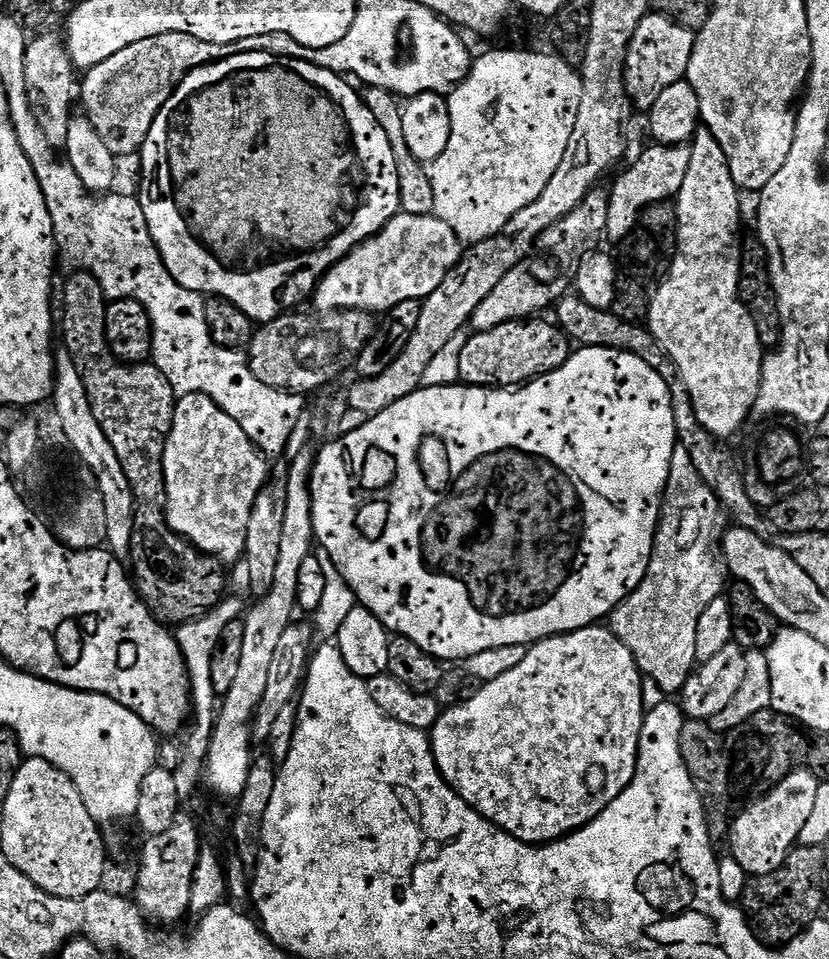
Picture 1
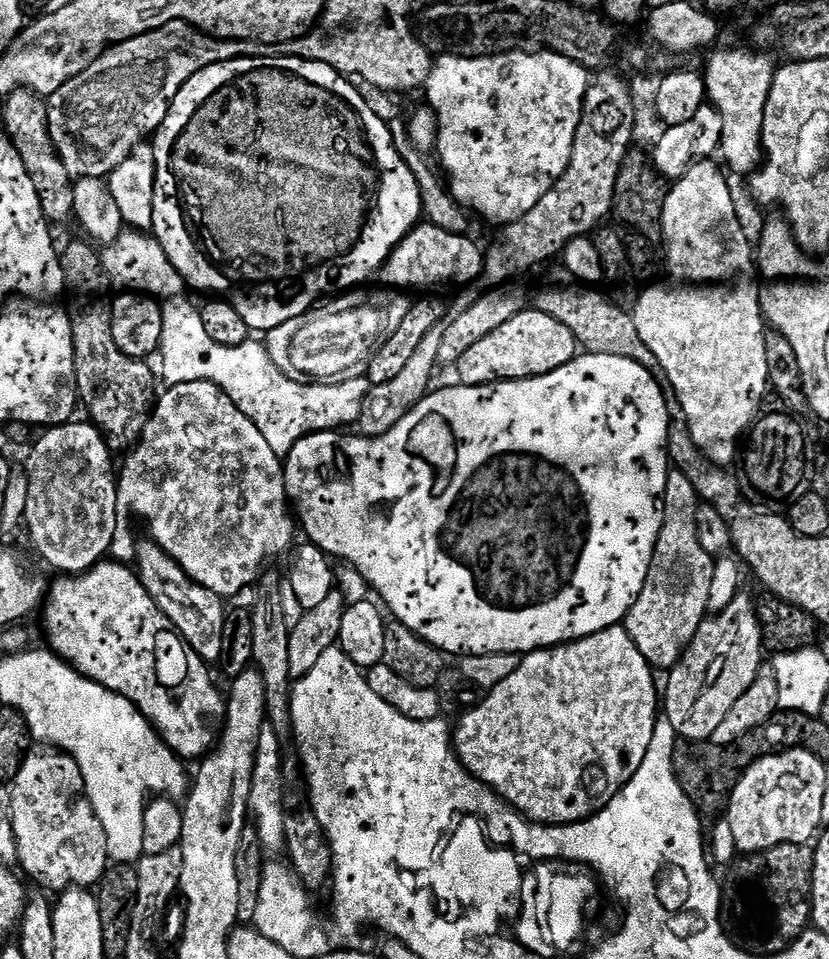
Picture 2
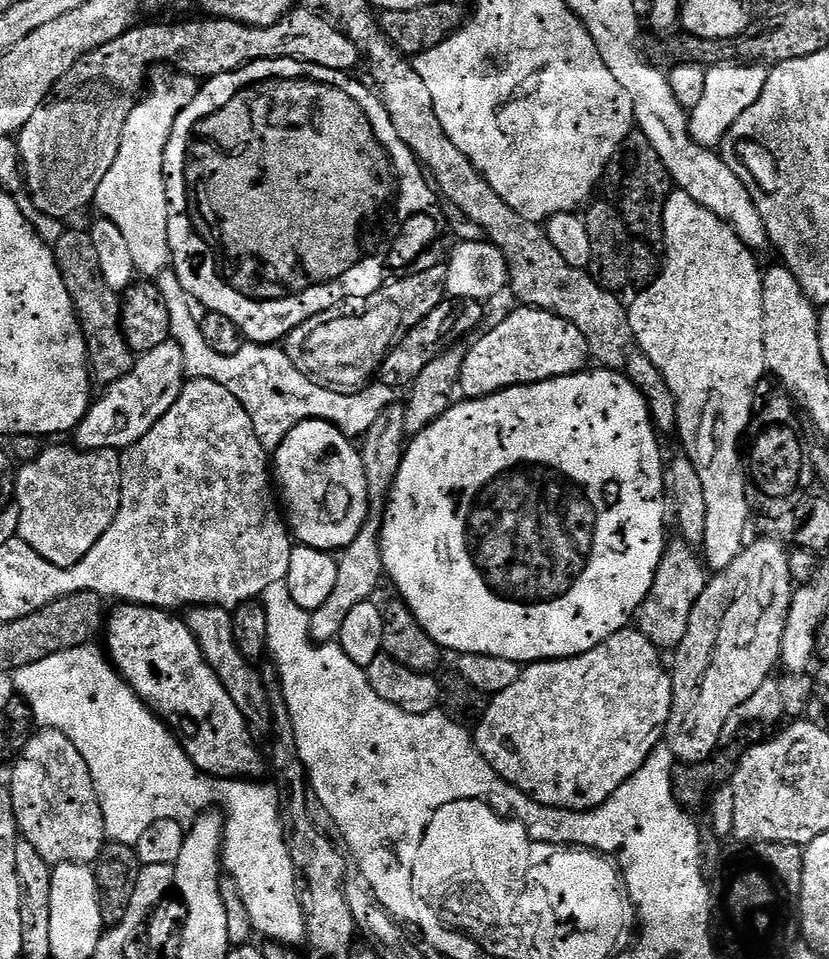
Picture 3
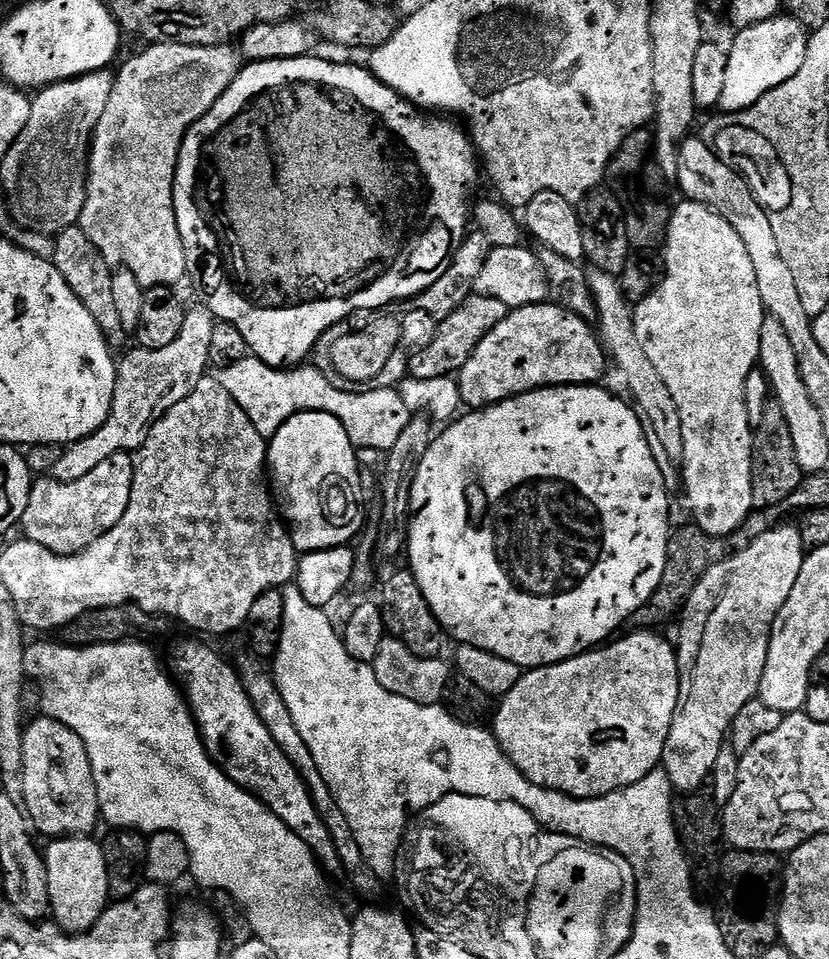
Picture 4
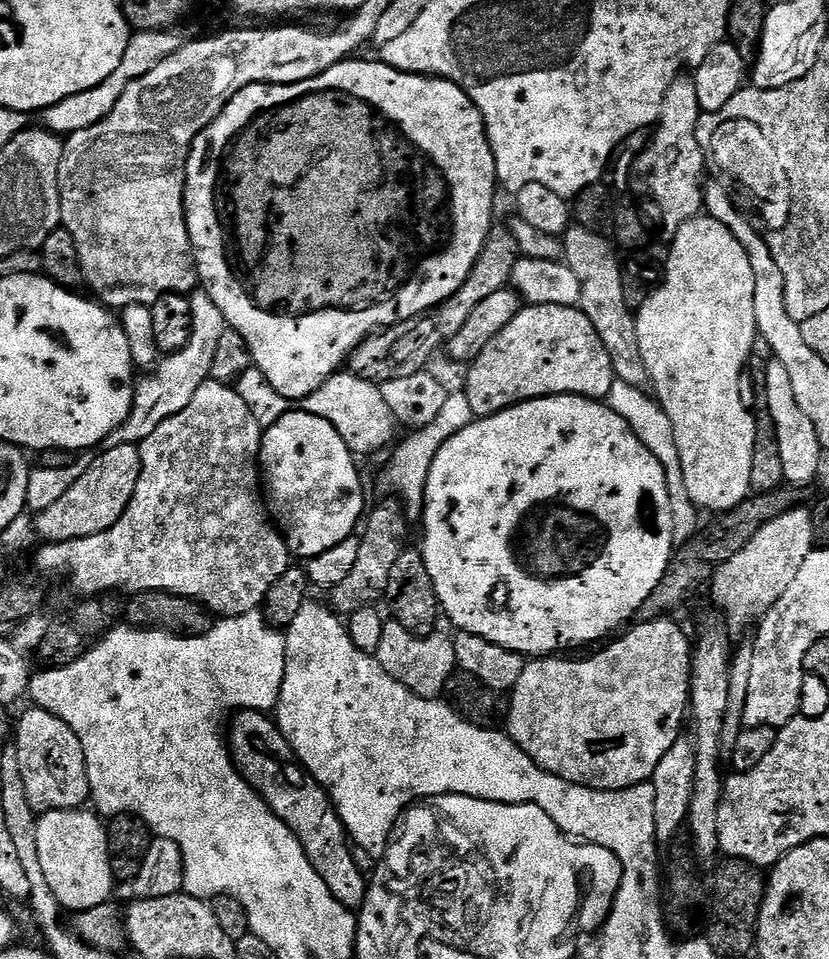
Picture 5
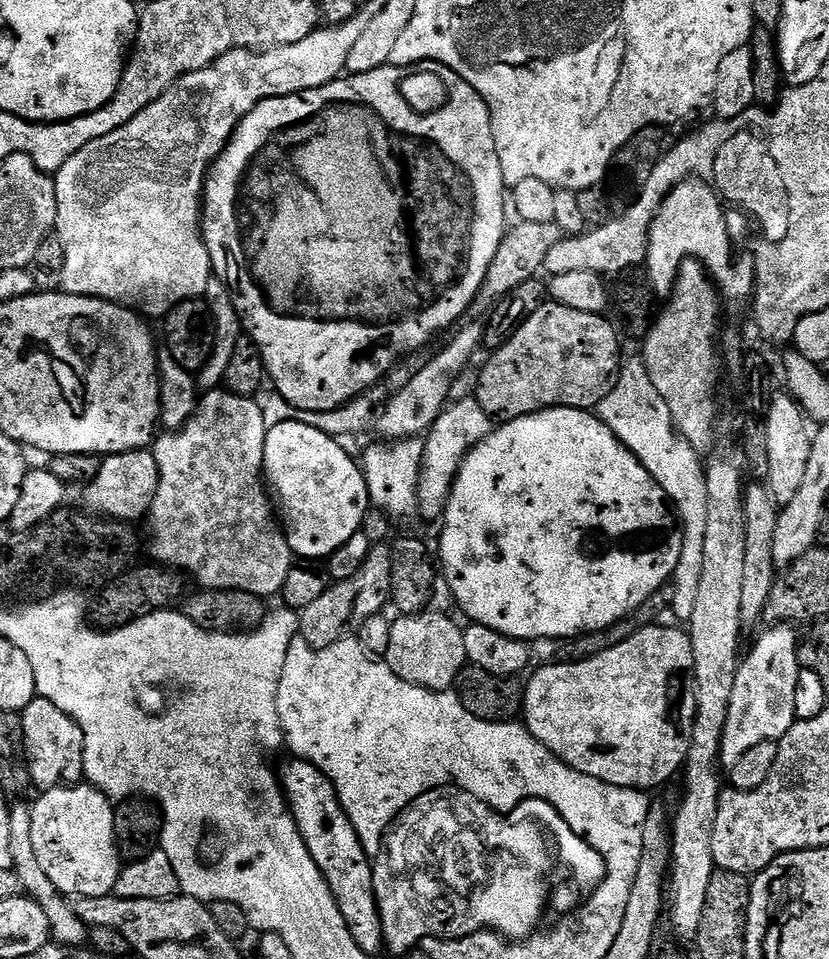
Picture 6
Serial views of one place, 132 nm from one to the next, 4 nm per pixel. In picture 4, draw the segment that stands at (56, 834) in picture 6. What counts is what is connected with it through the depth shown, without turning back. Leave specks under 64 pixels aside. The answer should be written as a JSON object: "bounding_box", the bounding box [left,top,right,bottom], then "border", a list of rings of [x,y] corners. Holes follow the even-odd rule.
{"bounding_box":[43,836,110,932],"border":[[[61,836],[53,839],[43,853],[44,864],[48,868],[50,882],[50,909],[55,923],[65,932],[84,932],[98,922],[104,909],[110,903],[108,890],[108,863],[103,847],[88,836]]]}

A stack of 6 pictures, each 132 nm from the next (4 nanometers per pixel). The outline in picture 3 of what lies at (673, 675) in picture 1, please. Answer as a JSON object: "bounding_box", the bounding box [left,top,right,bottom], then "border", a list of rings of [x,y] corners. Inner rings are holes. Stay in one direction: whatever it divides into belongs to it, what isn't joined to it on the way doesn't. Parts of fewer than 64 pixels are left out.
{"bounding_box":[638,538,710,650],"border":[[[682,538],[675,539],[667,541],[660,565],[654,574],[652,589],[649,590],[644,605],[640,607],[638,613],[639,632],[650,638],[650,642],[661,650],[679,648],[690,626],[690,614],[694,610],[694,602],[702,598],[702,590],[706,590],[710,579],[709,569],[698,555],[697,549]]]}

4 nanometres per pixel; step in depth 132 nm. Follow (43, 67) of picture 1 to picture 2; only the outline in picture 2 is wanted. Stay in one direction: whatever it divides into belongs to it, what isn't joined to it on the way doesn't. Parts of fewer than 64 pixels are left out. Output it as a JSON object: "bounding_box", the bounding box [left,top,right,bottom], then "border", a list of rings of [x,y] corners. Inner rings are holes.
{"bounding_box":[3,90,74,225],"border":[[[27,90],[11,93],[5,100],[8,101],[4,104],[3,131],[8,133],[14,150],[18,150],[18,154],[34,182],[34,190],[38,190],[38,198],[42,202],[44,216],[53,225],[60,224],[64,219],[72,216],[74,180],[68,175],[66,166],[62,166],[62,158],[56,153],[56,147],[50,138],[47,103],[36,93]]]}

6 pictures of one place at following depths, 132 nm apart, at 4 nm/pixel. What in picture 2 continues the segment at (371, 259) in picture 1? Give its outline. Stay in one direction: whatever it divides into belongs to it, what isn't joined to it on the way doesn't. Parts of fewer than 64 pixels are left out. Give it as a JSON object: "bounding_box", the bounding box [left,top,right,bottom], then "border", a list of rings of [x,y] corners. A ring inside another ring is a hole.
{"bounding_box":[382,222,485,290],"border":[[[421,222],[409,232],[401,244],[390,254],[390,258],[385,262],[382,269],[382,277],[389,289],[401,290],[400,288],[424,288],[420,290],[440,290],[443,284],[464,284],[460,286],[468,286],[471,280],[479,281],[484,270],[485,253],[480,252],[480,248],[471,240],[471,235],[450,234],[446,230],[442,230],[438,226]]]}

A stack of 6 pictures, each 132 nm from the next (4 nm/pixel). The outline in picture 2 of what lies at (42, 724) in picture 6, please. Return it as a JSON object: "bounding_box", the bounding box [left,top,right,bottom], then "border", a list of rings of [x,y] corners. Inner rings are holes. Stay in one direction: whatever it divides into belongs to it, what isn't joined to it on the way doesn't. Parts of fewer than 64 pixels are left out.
{"bounding_box":[10,746,110,894],"border":[[[40,746],[29,751],[28,757],[22,762],[22,770],[18,770],[10,782],[10,791],[16,860],[24,867],[23,875],[29,881],[37,880],[44,888],[53,888],[56,894],[70,888],[88,890],[99,885],[110,867],[106,830],[102,830],[102,822],[98,822],[98,814],[94,814],[94,806],[86,794],[82,770],[78,770],[75,758],[51,746]]]}

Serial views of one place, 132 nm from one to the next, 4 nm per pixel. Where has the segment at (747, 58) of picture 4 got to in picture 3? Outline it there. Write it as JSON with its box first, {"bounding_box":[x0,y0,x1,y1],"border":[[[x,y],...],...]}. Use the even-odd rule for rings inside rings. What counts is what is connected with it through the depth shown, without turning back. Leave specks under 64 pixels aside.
{"bounding_box":[688,62,769,149],"border":[[[725,62],[709,67],[706,71],[706,90],[702,90],[702,98],[698,106],[690,110],[688,125],[690,134],[696,143],[704,148],[715,149],[723,141],[724,135],[758,102],[762,90],[766,86],[769,69],[763,63]]]}

